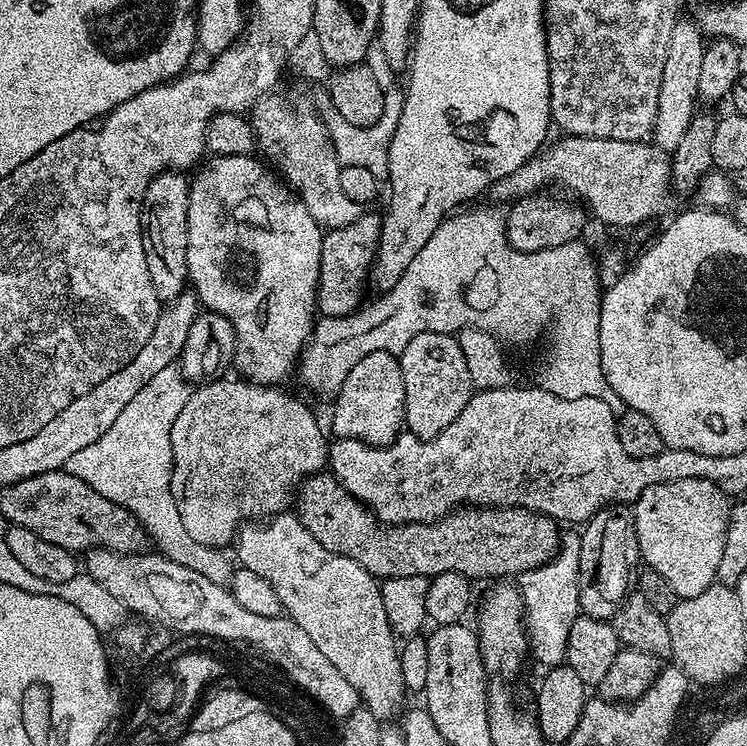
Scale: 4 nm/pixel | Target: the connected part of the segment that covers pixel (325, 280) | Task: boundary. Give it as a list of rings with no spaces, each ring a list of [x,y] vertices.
[[[361,214],[350,226],[324,232],[322,262],[316,287],[316,311],[320,316],[351,316],[365,299],[364,287],[370,284],[372,261],[380,245],[381,217]]]

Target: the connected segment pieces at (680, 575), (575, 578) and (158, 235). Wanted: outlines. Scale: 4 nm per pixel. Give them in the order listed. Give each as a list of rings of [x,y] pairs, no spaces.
[[[682,478],[682,482],[662,482],[650,486],[646,490],[642,490],[642,494],[634,501],[632,508],[632,517],[634,518],[634,526],[636,527],[636,537],[638,538],[638,546],[640,547],[638,556],[647,567],[653,568],[658,574],[662,574],[662,578],[666,578],[666,582],[670,582],[670,590],[674,590],[677,598],[685,600],[686,598],[694,598],[694,594],[702,594],[702,590],[706,590],[711,584],[717,583],[716,575],[718,574],[718,561],[722,559],[722,546],[726,546],[726,530],[728,529],[728,510],[730,507],[729,497],[718,486],[714,486],[714,482],[706,482],[702,478]]]
[[[576,530],[565,531],[560,538],[560,546],[555,556],[531,568],[529,572],[521,572],[518,577],[520,597],[524,603],[524,630],[528,633],[528,646],[531,659],[544,664],[545,669],[556,668],[565,663],[566,642],[570,638],[570,626],[574,626],[580,611],[580,532]]]
[[[183,171],[160,172],[150,182],[144,195],[142,216],[146,267],[150,270],[150,282],[154,282],[154,294],[158,294],[158,298],[162,302],[178,298],[190,284],[188,263],[186,262],[189,187],[189,177]]]

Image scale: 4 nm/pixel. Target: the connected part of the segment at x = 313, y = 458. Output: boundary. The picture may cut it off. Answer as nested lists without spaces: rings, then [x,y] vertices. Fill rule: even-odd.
[[[217,378],[214,380],[210,380],[199,385],[200,388],[191,393],[189,395],[188,401],[186,402],[186,406],[182,406],[182,414],[178,414],[178,418],[174,418],[174,430],[170,434],[170,442],[172,443],[172,493],[174,494],[174,506],[178,506],[178,515],[182,517],[182,526],[186,526],[186,530],[192,537],[196,539],[198,542],[202,542],[202,546],[210,546],[211,548],[222,548],[227,549],[229,545],[233,543],[237,539],[238,533],[245,522],[260,522],[265,518],[271,518],[274,516],[279,516],[281,513],[285,511],[284,508],[293,503],[294,493],[297,488],[299,488],[300,483],[303,482],[307,476],[313,476],[316,472],[325,471],[326,465],[328,463],[328,446],[330,443],[329,437],[326,435],[324,437],[324,432],[320,429],[320,424],[316,421],[316,416],[311,412],[310,409],[307,408],[306,405],[303,404],[302,401],[299,400],[296,396],[291,396],[288,392],[280,392],[279,387],[276,386],[261,386],[259,384],[250,384],[247,380],[243,378],[235,378],[236,380],[224,380],[225,378]]]

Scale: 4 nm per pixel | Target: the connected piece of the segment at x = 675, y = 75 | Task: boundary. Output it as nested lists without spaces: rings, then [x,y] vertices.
[[[678,18],[674,22],[674,30],[670,33],[670,46],[666,49],[666,66],[662,69],[662,86],[658,90],[658,114],[654,118],[650,136],[656,147],[671,154],[682,134],[686,134],[686,126],[690,126],[693,116],[697,115],[698,77],[702,67],[702,54],[706,47],[706,37],[691,18]]]

